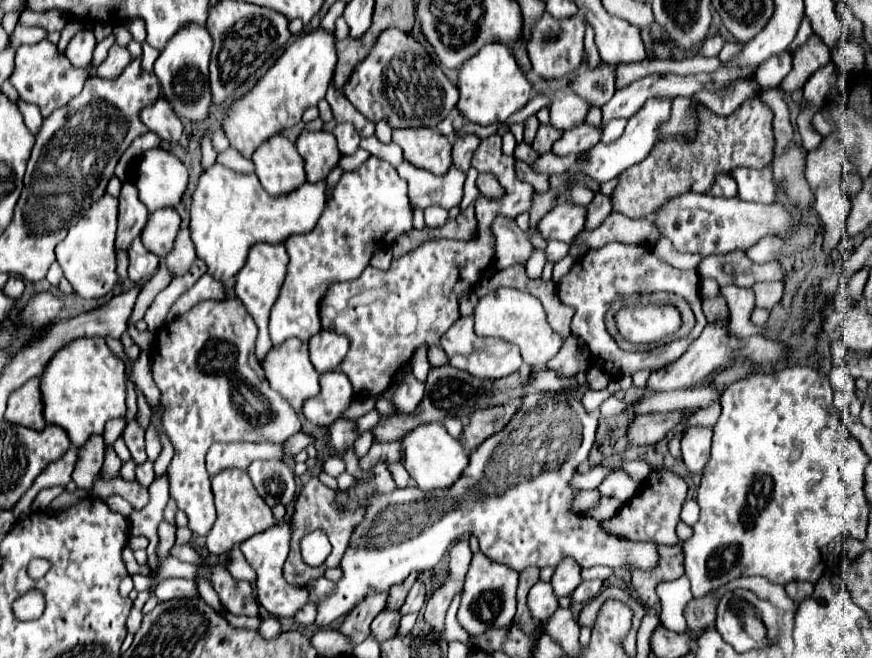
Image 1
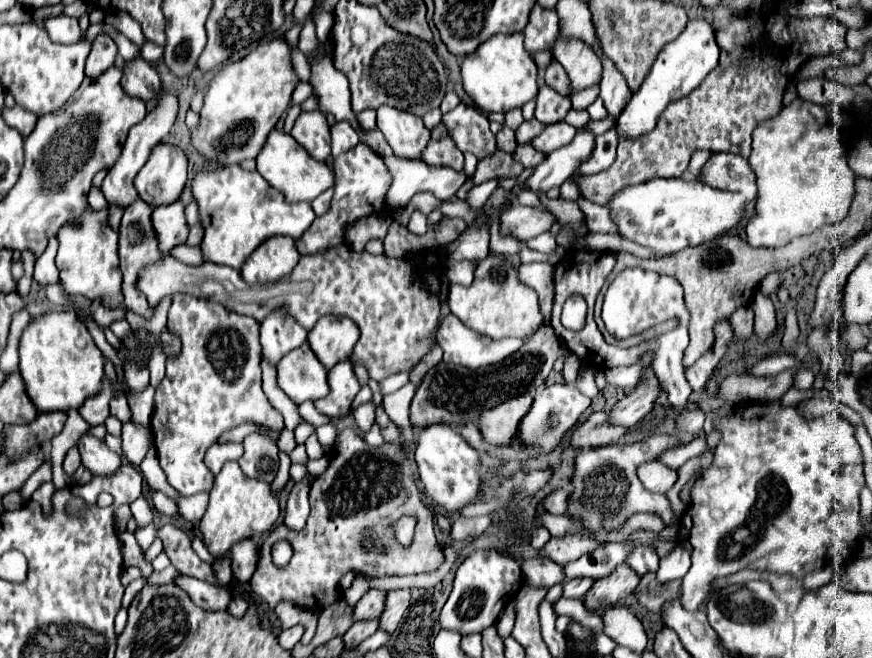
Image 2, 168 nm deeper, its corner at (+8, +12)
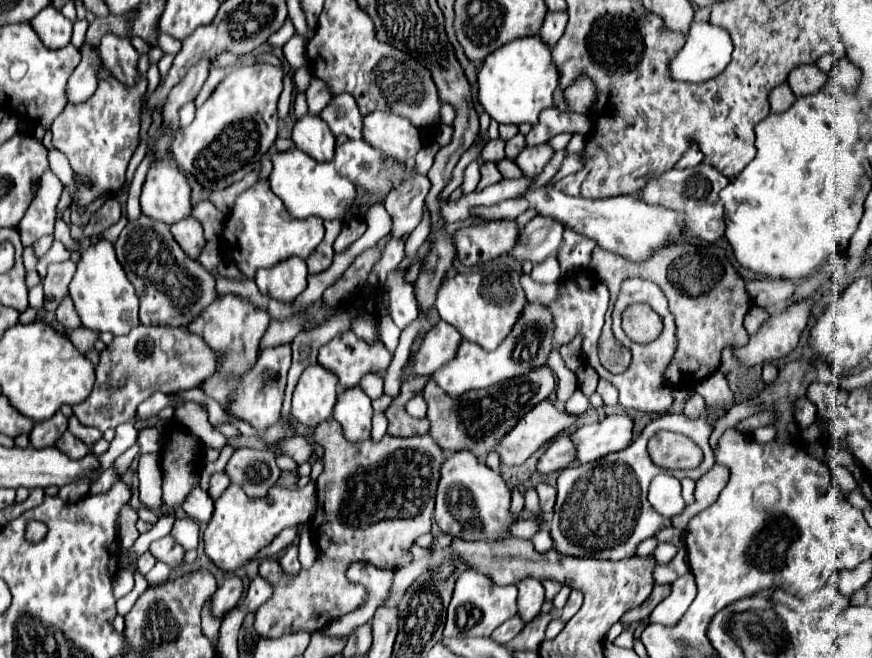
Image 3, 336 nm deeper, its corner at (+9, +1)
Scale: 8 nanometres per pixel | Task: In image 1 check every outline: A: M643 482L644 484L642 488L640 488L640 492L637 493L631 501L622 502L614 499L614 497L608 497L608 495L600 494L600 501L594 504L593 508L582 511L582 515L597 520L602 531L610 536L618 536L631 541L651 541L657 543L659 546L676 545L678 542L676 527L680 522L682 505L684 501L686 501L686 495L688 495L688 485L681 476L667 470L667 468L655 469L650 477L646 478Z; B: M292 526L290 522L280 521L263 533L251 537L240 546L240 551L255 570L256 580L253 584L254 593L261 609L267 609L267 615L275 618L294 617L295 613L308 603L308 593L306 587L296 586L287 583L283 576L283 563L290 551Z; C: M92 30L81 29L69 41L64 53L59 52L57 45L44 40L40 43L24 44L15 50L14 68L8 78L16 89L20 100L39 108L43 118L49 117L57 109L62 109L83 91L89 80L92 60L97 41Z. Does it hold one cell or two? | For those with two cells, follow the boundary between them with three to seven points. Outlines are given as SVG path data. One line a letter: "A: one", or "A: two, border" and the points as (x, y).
A: two, border (624, 502), (610, 517), (604, 518), (599, 522)
B: one
C: two, border (64, 53), (66, 58), (75, 67), (85, 66), (88, 63), (91, 64)

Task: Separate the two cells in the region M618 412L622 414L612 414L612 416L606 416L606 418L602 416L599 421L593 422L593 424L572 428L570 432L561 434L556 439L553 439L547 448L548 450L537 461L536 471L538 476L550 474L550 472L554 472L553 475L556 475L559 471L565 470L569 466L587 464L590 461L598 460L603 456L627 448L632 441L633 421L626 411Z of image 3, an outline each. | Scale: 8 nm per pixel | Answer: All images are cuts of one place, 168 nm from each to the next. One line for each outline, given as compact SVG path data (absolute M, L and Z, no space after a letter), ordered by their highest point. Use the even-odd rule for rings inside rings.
M626 411L602 416L599 421L572 428L568 435L575 451L575 463L587 464L627 448L632 441L633 421Z
M568 433L561 434L551 441L546 452L537 461L536 471L538 476L541 474L556 475L561 470L575 465L575 451L571 445Z

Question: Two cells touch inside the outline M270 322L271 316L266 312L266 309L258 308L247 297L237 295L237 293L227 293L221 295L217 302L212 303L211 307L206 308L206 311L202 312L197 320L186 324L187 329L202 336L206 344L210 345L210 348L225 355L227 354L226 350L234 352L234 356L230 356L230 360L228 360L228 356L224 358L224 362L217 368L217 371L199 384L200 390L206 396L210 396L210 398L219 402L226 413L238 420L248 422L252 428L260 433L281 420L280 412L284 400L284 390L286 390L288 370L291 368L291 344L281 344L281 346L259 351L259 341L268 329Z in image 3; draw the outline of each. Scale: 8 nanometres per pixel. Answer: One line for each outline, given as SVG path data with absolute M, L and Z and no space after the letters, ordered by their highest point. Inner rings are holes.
M227 293L221 295L217 302L212 303L211 307L206 308L206 311L202 312L197 320L186 324L186 327L190 329L190 332L202 336L210 348L225 355L226 350L234 352L234 356L230 356L230 360L228 360L228 356L224 358L224 362L217 368L217 371L239 374L247 372L247 369L258 359L259 341L268 329L270 322L271 316L266 309L258 308L247 297L237 295L237 293Z
M291 344L266 348L265 351L259 351L258 359L247 369L247 372L235 374L215 371L212 376L199 384L199 388L206 396L219 402L226 413L238 420L248 422L252 428L263 433L281 420L280 412L287 385L288 370L291 368L291 356Z

